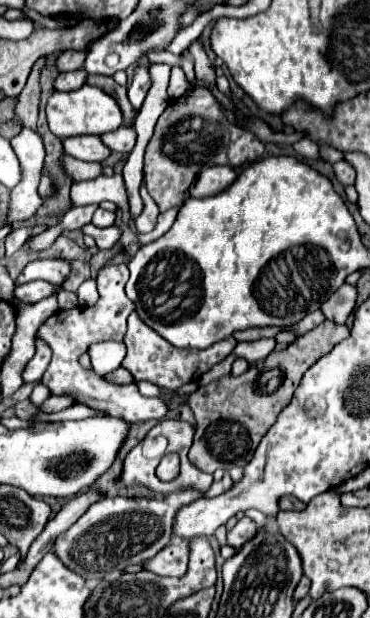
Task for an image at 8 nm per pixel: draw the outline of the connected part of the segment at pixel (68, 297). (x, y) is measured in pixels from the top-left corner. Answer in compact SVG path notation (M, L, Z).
M61 289L59 295L57 295L57 301L59 301L59 307L61 307L61 309L63 309L63 305L65 305L65 309L71 309L73 305L77 305L77 295L75 295L73 291Z

